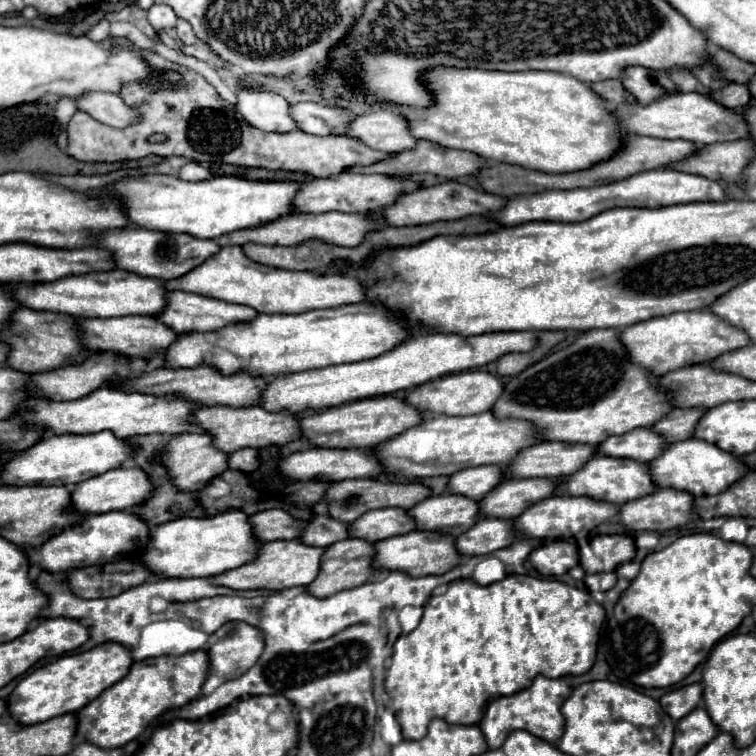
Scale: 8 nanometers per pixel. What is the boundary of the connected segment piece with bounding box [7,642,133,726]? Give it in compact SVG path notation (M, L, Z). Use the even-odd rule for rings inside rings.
M105 642L101 646L95 646L89 652L61 656L33 670L25 678L21 678L15 690L7 698L7 710L11 716L15 716L15 720L19 720L19 724L27 724L27 726L39 724L43 720L49 720L61 714L79 712L83 706L95 700L103 690L123 680L131 664L133 664L131 650L115 642Z

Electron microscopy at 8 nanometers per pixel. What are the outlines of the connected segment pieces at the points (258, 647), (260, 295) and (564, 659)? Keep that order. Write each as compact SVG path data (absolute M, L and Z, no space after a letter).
M245 622L223 624L209 636L207 644L209 674L215 676L231 676L233 672L241 676L257 662L265 646L259 630Z
M223 246L215 256L209 256L199 268L173 280L165 280L167 290L193 292L233 304L247 304L257 312L267 314L299 314L317 308L337 308L343 304L355 304L365 300L365 288L351 276L341 274L317 274L317 272L291 272L255 264L239 246Z
M509 574L489 586L479 586L473 580L451 582L443 594L429 598L419 626L411 634L399 636L393 648L385 692L391 710L401 724L403 738L421 740L433 718L443 718L449 724L477 724L489 698L509 696L529 688L539 674L547 678L585 674L595 662L603 620L603 606L597 604L587 590L579 590L559 580Z

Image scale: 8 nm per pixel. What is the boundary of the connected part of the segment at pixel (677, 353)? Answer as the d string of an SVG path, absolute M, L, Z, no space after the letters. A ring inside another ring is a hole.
M707 310L675 312L675 314L643 320L639 324L623 328L619 332L619 340L623 340L623 348L627 348L627 356L631 356L635 364L643 364L643 368L647 368L647 372L655 376L685 366L701 364L717 358L723 352L731 352L751 344L749 336L743 330L733 328L731 324L723 322L721 318L717 318Z

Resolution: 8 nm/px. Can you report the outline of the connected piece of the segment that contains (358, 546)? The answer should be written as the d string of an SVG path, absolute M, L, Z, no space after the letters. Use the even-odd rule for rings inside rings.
M347 538L327 546L319 566L319 576L309 586L305 586L305 590L317 598L327 598L327 596L333 596L335 592L365 584L369 576L377 574L377 570L371 568L371 556L373 556L373 544L357 538Z

